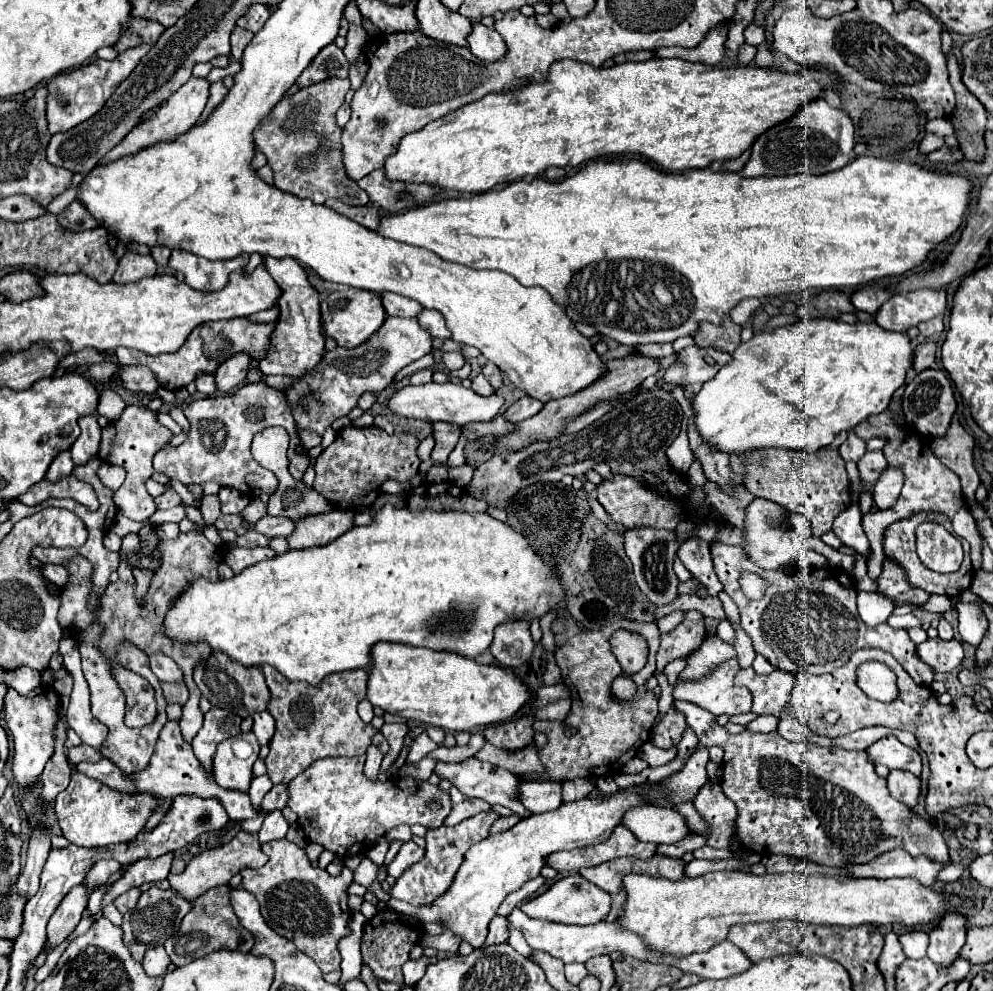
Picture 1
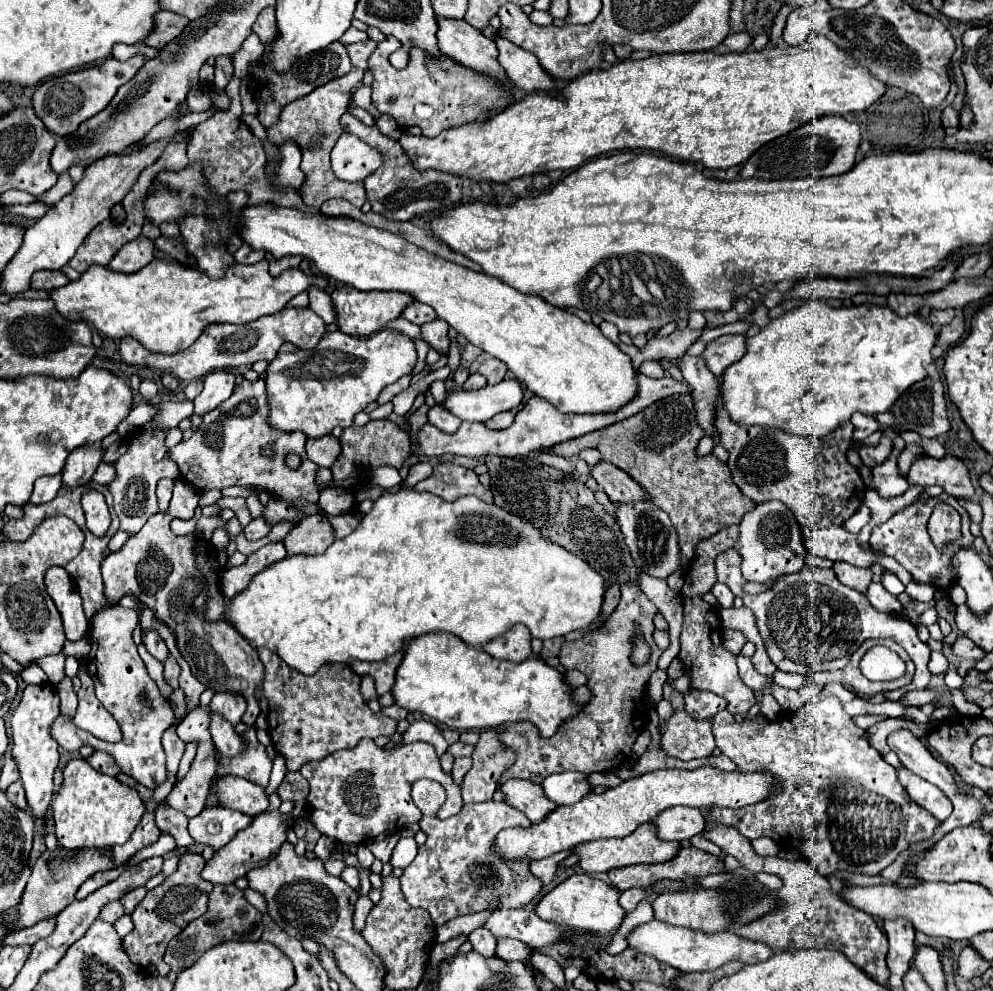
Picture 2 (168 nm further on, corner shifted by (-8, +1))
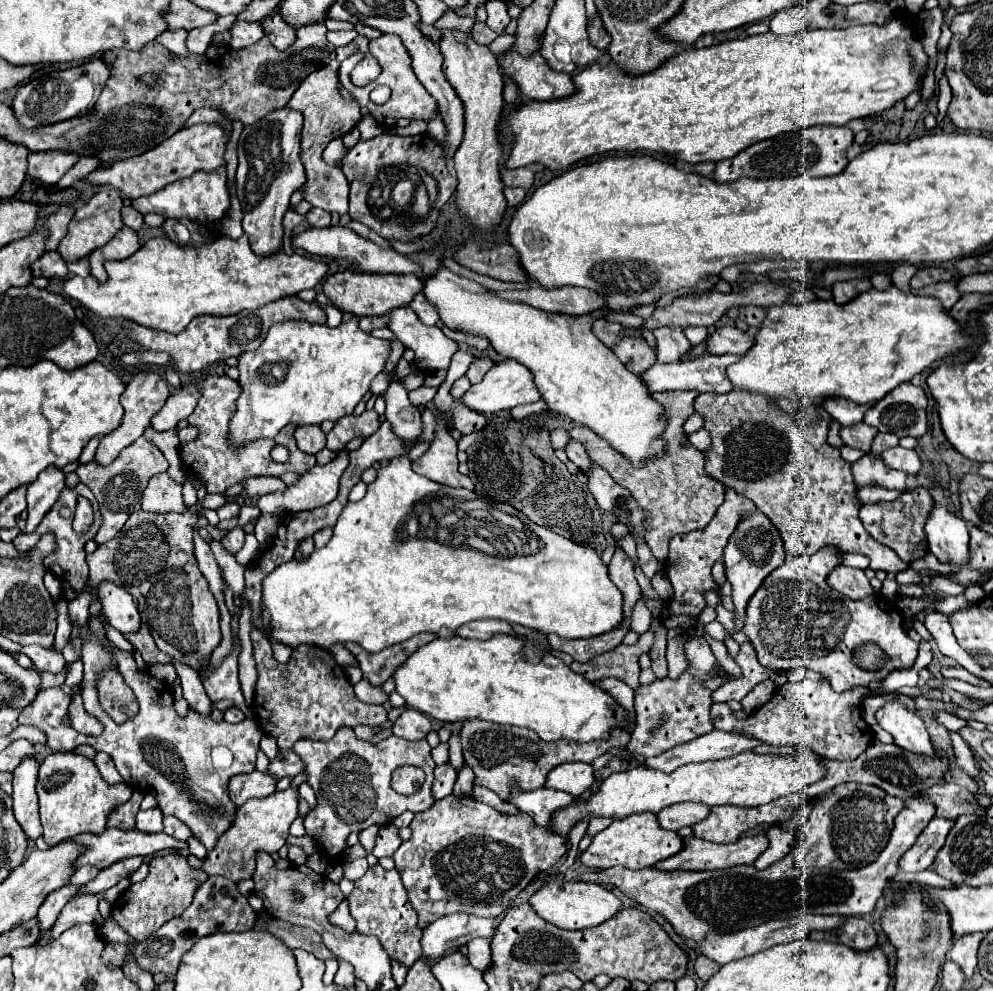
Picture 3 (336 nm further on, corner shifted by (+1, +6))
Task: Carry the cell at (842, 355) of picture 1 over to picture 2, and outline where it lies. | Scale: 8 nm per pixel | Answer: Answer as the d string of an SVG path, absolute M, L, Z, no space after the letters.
M807 302L775 318L753 338L747 338L747 354L723 372L723 406L737 424L767 426L797 436L821 438L837 430L839 424L849 422L853 412L867 416L887 412L911 384L927 376L925 368L933 362L931 348L935 340L935 326L921 322L917 316L899 318L887 306L861 304L837 310L825 302Z

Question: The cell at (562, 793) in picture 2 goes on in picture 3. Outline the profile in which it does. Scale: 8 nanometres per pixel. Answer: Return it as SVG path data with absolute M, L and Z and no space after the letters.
M564 763L548 773L546 787L580 797L594 783L594 769L588 763Z

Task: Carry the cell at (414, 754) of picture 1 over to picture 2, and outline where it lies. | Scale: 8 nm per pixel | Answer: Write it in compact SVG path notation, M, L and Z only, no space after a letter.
M363 738L357 748L353 750L337 750L329 754L325 760L309 762L301 768L301 774L309 782L309 794L306 797L306 803L311 806L311 822L313 826L323 834L333 838L339 844L369 844L375 836L383 832L397 832L407 824L419 822L421 820L421 810L415 806L411 798L411 786L413 782L421 778L429 778L439 782L447 790L447 800L437 812L439 818L449 818L461 812L461 788L453 784L453 778L441 770L439 758L435 754L435 748L427 742L413 742L401 748L391 748L391 750L381 750L373 740Z

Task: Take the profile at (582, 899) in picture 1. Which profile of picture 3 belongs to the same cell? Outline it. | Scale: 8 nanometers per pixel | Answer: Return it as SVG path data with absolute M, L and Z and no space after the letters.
M582 881L548 883L532 895L530 905L534 907L534 911L538 911L538 915L542 919L546 919L548 923L552 923L556 927L562 927L562 929L596 927L596 925L612 919L622 907L620 899L612 891L608 891L606 887L596 885L596 883L582 883Z

